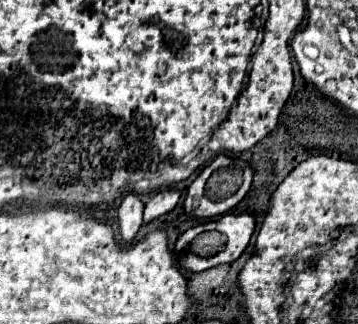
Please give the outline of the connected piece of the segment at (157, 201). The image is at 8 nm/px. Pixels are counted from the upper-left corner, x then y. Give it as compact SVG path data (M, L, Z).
M164 188L164 190L158 190L156 194L152 194L146 202L144 222L152 222L154 218L168 214L178 204L178 198L180 198L180 192L174 188Z

